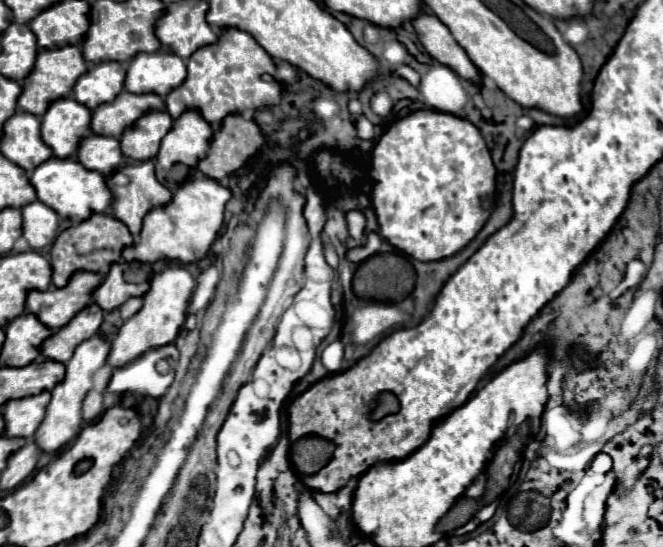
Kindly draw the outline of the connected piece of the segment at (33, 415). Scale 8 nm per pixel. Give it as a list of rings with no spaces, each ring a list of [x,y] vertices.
[[[42,391],[40,395],[8,401],[2,407],[2,417],[6,421],[4,435],[8,437],[32,437],[42,423],[46,405],[50,403],[50,393]]]

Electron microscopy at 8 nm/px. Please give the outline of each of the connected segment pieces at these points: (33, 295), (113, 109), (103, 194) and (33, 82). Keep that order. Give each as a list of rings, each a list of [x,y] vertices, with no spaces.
[[[74,273],[74,277],[62,289],[30,291],[26,309],[34,313],[46,327],[60,329],[90,303],[90,295],[100,281],[102,277],[98,273]]]
[[[122,91],[114,101],[102,103],[92,111],[90,129],[96,135],[118,139],[122,131],[130,127],[138,117],[154,109],[164,109],[164,101],[158,95],[134,95]]]
[[[50,157],[48,161],[36,167],[36,171],[30,177],[30,183],[34,185],[36,195],[42,203],[50,205],[62,219],[68,219],[72,223],[80,223],[94,213],[104,213],[112,201],[112,193],[106,185],[104,175],[82,167],[74,159]]]
[[[62,47],[62,49],[42,49],[36,57],[32,73],[22,81],[22,93],[18,97],[18,107],[28,109],[28,113],[42,117],[46,113],[48,105],[56,99],[70,97],[74,81],[86,71],[86,61],[82,57],[80,47]]]

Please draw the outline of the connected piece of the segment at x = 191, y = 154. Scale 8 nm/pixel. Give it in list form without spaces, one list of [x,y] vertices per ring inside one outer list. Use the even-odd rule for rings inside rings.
[[[184,111],[174,119],[172,129],[162,139],[160,151],[154,159],[158,180],[165,181],[164,172],[174,163],[194,167],[202,157],[206,157],[210,137],[212,127],[198,111]]]

